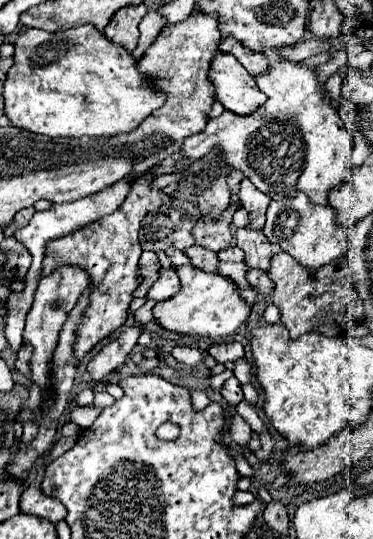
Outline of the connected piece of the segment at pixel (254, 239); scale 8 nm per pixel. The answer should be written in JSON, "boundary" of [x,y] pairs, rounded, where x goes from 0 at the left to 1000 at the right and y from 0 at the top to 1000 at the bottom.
{"boundary":[[[641,423],[630,430],[635,456],[657,468],[657,490],[662,497],[689,497],[716,505],[721,501],[721,482],[748,471],[743,453],[716,453],[705,430],[673,430],[668,423]]]}

